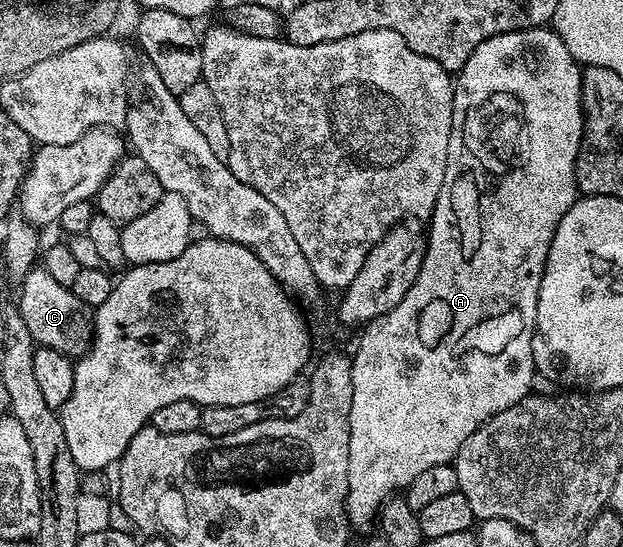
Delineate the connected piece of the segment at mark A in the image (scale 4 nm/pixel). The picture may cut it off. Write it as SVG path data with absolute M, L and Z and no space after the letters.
M542 27L540 29L520 29L519 31L511 31L503 35L495 35L483 43L479 43L479 47L475 47L475 51L471 51L467 63L463 63L461 72L456 74L453 87L451 139L447 143L447 171L443 175L443 187L439 191L439 199L433 208L433 216L430 217L427 222L429 233L427 232L425 258L419 267L419 275L415 279L415 283L411 283L411 291L407 291L407 295L403 295L403 299L399 299L399 303L395 307L391 307L391 311L387 311L387 315L379 315L379 319L369 322L368 325L360 330L361 338L357 341L357 354L352 354L351 357L353 363L353 374L351 375L353 394L351 395L351 415L349 416L349 458L347 459L347 499L345 500L345 513L349 517L350 526L357 527L357 525L369 525L372 521L374 524L374 522L378 520L380 511L385 502L398 491L408 489L411 479L417 478L421 472L429 470L430 467L439 467L440 465L456 462L459 447L463 447L463 443L467 443L469 436L471 436L483 422L487 419L491 419L499 411L503 411L507 407L519 403L524 397L530 396L531 390L534 388L534 386L532 387L533 377L535 378L533 334L537 327L539 287L543 279L543 271L547 263L551 239L555 239L555 231L559 227L563 215L567 215L567 211L579 197L577 180L575 179L575 167L577 166L577 156L581 150L581 138L585 135L585 108L581 106L582 72L582 66L571 55L571 51L567 51L567 47L563 43L561 36L558 35L557 30L552 27Z

